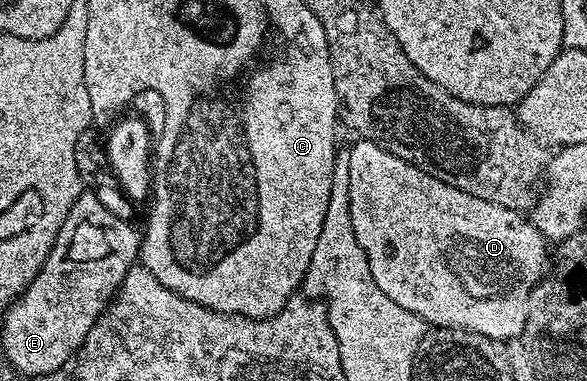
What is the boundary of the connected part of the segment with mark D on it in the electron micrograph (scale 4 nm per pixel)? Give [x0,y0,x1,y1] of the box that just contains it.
[349,139,551,342]

